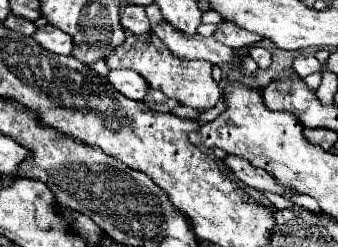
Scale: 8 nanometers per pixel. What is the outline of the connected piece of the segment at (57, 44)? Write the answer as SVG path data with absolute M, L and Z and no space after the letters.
M46 24L44 28L38 28L34 32L34 40L44 48L50 50L54 54L64 54L68 56L72 52L72 38L68 34L64 34L62 30Z

